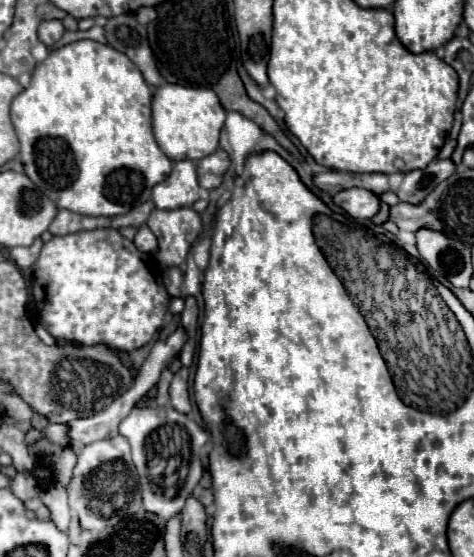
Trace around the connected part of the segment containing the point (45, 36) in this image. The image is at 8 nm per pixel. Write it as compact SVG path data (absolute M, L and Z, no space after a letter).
M47 20L47 22L39 24L39 40L45 46L53 46L63 36L63 32L65 32L65 28L63 28L61 20Z

